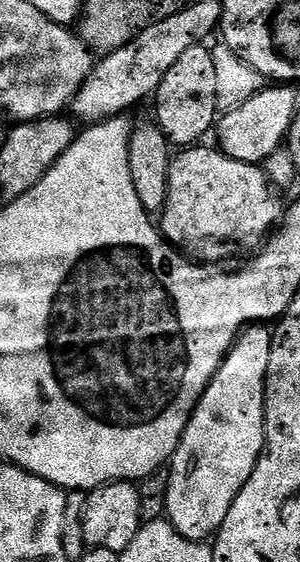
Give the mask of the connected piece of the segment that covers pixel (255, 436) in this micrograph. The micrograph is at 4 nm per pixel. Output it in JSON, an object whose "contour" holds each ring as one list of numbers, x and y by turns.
{"contour":[[249,326,240,333,228,357,214,374,214,378,206,386,196,409,188,419,186,430,180,439,170,461,172,473,168,476,168,512,167,520,174,530,187,540,207,541,219,532,222,522,226,522,226,514,230,514,230,506,234,506,234,498,250,482,250,474,254,474,254,466,258,466,258,458,264,452,264,383,266,370,270,366,270,346,272,332,264,326]]}

